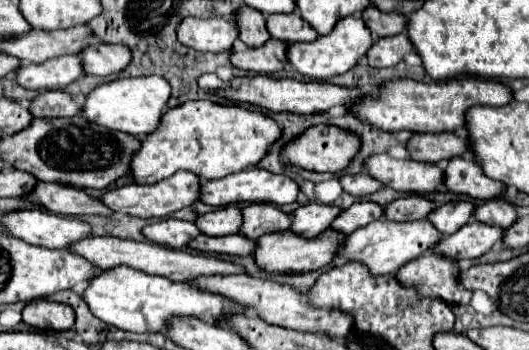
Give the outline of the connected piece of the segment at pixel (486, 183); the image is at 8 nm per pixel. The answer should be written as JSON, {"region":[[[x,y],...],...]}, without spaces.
{"region":[[[471,156],[453,158],[445,166],[445,186],[455,194],[465,194],[475,200],[499,198],[505,192],[505,186],[497,180],[485,176],[481,164]]]}

